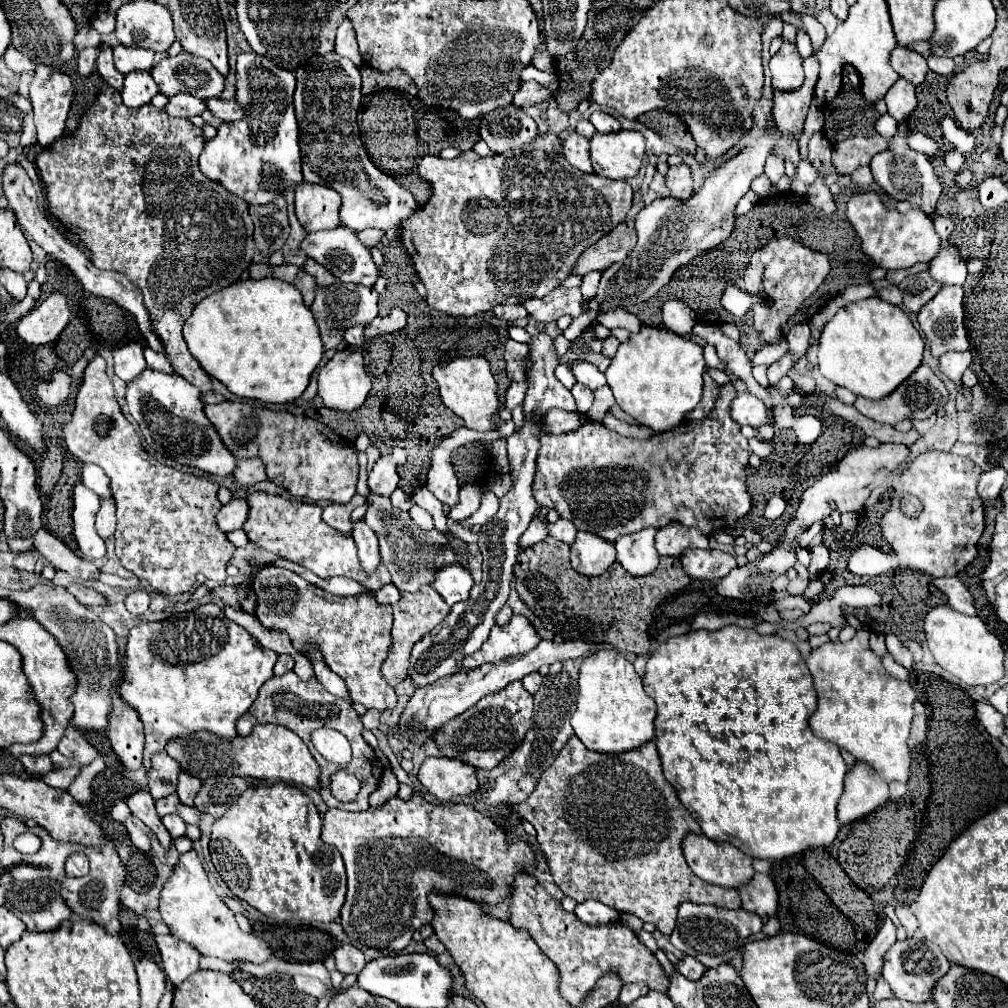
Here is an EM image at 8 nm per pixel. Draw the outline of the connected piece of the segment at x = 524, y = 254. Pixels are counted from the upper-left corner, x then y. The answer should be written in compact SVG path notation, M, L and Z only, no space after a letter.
M553 133L539 135L531 145L523 145L519 149L509 149L509 151L499 153L499 155L489 157L489 159L479 157L475 151L465 151L451 161L443 161L435 155L427 155L419 163L419 175L433 185L433 195L431 195L427 205L423 205L415 215L411 215L409 219L403 221L401 239L403 239L407 253L413 259L413 265L415 265L415 271L417 271L421 283L427 289L429 307L443 311L447 315L453 315L453 317L473 317L475 313L489 311L489 309L493 309L493 305L499 305L499 303L525 303L531 297L545 297L547 293L557 289L571 275L575 261L581 257L581 253L587 247L597 243L611 229L615 229L619 223L625 221L625 215L631 209L631 199L633 199L633 191L631 191L631 185L627 181L611 181L611 179L603 179L595 173L587 175L587 173L573 169L563 159L561 143Z

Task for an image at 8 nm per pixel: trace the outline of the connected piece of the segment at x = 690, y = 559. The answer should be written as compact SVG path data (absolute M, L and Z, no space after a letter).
M687 549L687 553L681 557L681 565L689 577L711 581L723 579L731 569L737 567L737 561L733 555L717 549Z

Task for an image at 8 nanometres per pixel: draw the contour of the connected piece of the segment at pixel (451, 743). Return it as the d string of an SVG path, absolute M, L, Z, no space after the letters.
M513 681L511 685L507 685L507 689L483 697L463 715L443 725L439 735L435 735L435 743L445 757L459 759L477 769L493 769L499 761L503 761L509 753L513 753L519 747L527 729L531 727L531 715L533 715L531 693L523 689L521 681Z

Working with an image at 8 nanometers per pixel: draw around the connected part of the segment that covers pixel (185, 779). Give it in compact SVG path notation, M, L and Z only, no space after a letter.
M183 771L179 775L179 785L177 785L177 795L185 805L193 805L193 797L199 793L199 789L203 787L203 779L199 777L191 777L187 771Z

